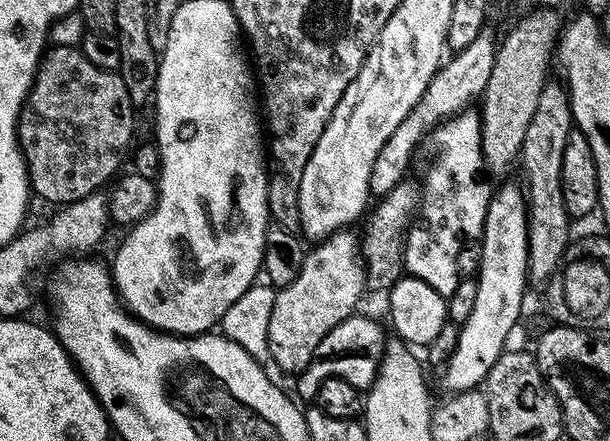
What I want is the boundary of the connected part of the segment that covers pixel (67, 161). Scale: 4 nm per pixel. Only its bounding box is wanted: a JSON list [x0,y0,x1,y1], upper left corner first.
[17,46,135,205]

